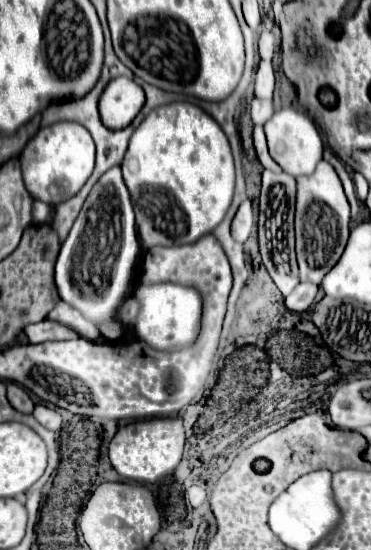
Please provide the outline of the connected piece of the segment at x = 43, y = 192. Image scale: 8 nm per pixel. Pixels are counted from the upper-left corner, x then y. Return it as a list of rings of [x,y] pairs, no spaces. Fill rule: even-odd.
[[[56,122],[52,126],[40,128],[38,134],[26,144],[20,154],[24,184],[34,200],[56,206],[72,198],[90,178],[94,170],[94,144],[88,130],[82,124]],[[52,186],[52,192],[50,192]]]

